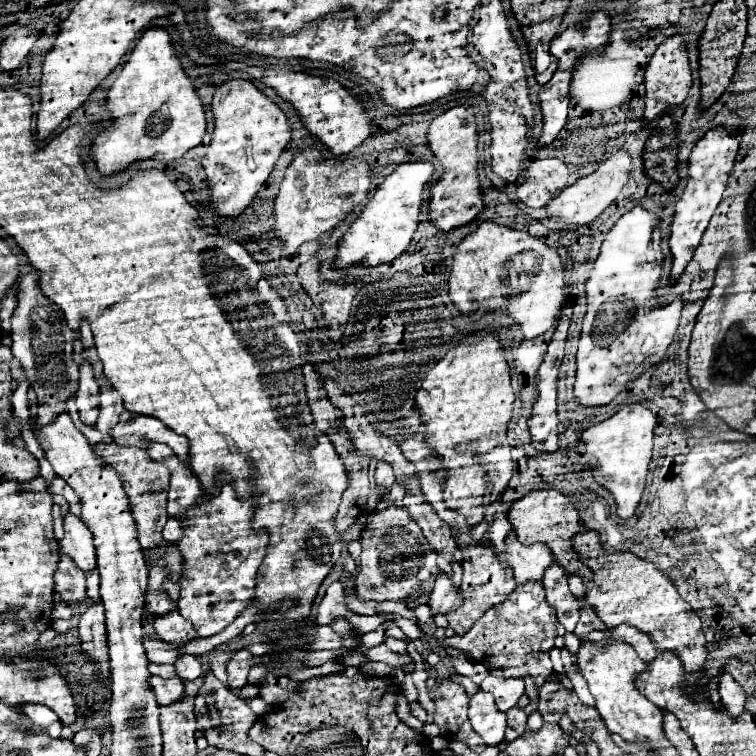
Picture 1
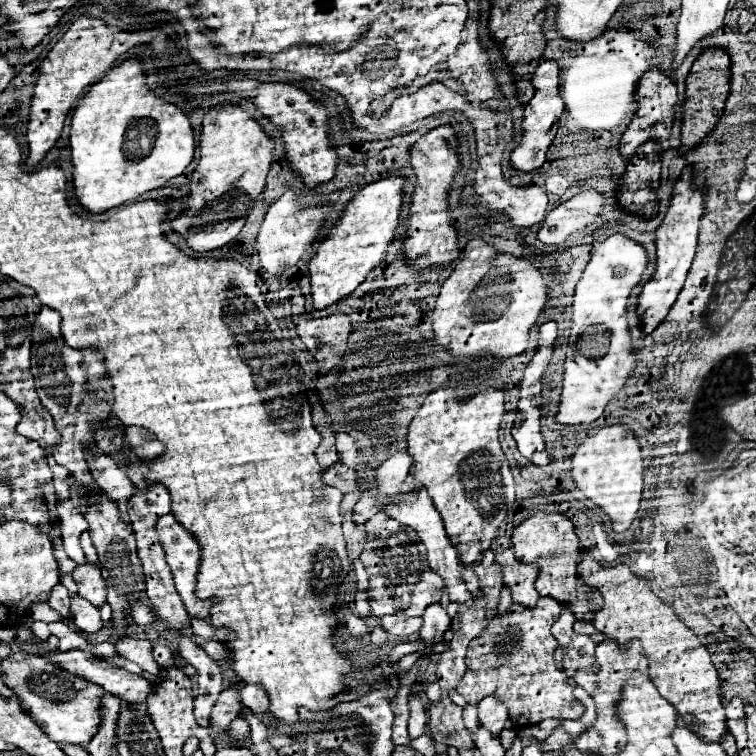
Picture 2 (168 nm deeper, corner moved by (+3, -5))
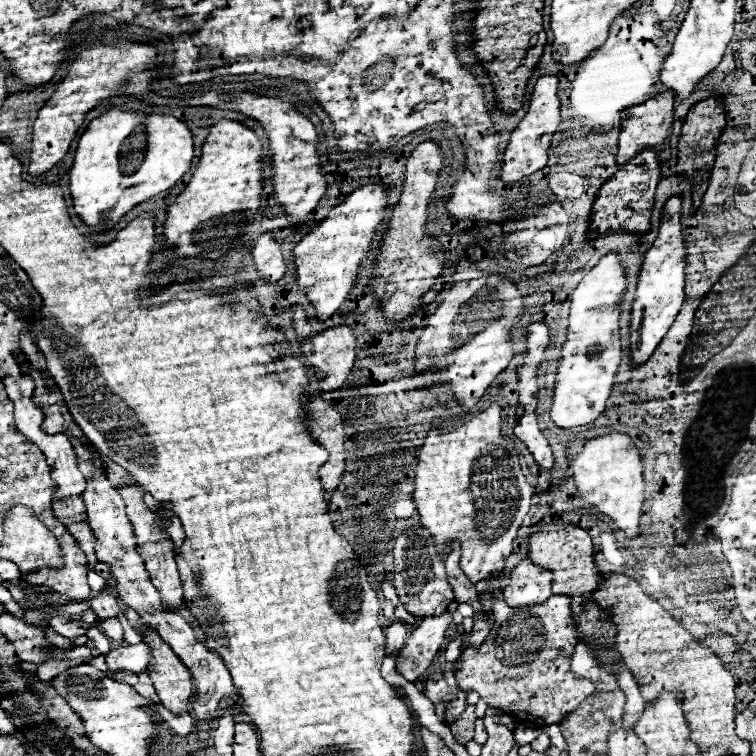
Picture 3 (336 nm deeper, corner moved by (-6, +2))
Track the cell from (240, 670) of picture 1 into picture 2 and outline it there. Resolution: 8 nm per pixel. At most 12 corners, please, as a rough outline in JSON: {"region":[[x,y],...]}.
{"region":[[241,683],[229,685],[211,711],[215,733],[223,733],[241,711]]}

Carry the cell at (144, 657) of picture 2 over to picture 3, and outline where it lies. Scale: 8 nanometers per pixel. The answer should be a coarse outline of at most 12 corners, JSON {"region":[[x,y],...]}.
{"region":[[148,644],[114,646],[106,654],[108,672],[146,670]]}

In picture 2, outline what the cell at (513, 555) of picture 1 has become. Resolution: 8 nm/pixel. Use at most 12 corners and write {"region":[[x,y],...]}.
{"region":[[507,555],[503,583],[509,585],[513,601],[535,607],[539,593],[537,563],[521,563]]}

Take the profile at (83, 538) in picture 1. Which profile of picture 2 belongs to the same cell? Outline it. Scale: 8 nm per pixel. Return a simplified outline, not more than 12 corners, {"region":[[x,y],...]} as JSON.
{"region":[[79,563],[71,577],[81,597],[105,603],[105,581],[95,563]]}

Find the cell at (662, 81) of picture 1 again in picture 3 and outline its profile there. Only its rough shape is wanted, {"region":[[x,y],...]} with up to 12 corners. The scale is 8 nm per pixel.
{"region":[[662,92],[622,112],[616,162],[660,150],[672,132],[674,96]]}

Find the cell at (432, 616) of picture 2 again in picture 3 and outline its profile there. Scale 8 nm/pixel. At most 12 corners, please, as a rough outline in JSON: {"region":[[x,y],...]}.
{"region":[[452,614],[418,622],[396,656],[396,670],[416,682],[444,644]]}

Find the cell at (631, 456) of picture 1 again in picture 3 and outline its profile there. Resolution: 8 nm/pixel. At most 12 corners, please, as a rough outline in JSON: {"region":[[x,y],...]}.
{"region":[[612,432],[572,462],[578,496],[638,534],[638,448]]}

